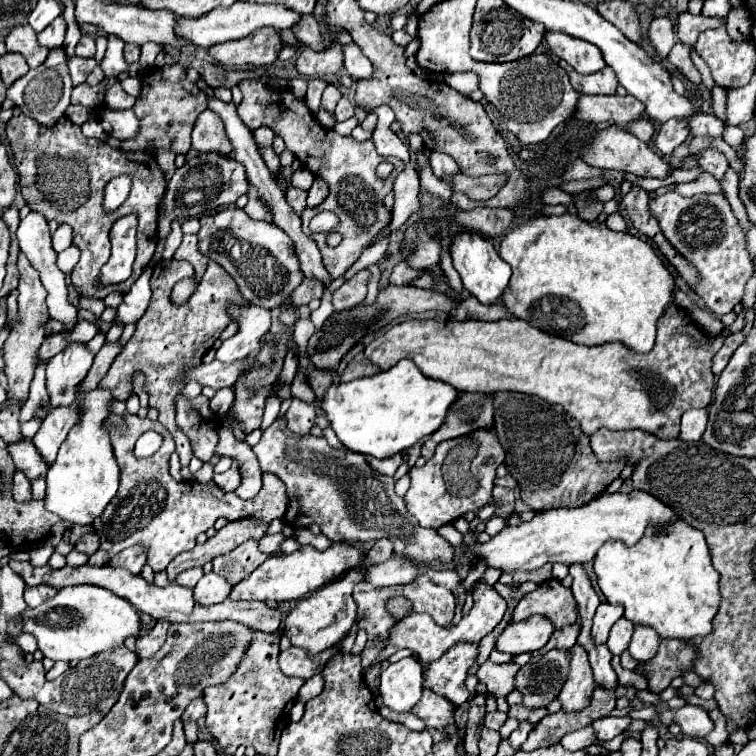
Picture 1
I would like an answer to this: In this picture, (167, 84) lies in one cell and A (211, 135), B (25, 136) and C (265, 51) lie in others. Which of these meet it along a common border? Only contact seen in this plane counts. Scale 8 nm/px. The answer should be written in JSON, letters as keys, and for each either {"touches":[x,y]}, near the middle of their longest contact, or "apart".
{"A":{"touches":[193,126]},"B":{"touches":[133,151]},"C":"apart"}

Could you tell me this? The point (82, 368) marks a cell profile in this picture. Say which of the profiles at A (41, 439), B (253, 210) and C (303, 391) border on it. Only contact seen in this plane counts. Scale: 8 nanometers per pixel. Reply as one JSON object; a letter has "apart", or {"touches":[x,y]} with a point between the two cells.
{"A":{"touches":[62,406]},"B":"apart","C":"apart"}

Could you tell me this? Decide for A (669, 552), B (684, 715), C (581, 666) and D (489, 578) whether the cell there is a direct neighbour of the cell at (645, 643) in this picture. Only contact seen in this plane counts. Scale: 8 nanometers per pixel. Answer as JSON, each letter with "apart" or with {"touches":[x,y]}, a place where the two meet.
{"A":{"touches":[650,627]},"B":"apart","C":"apart","D":"apart"}

